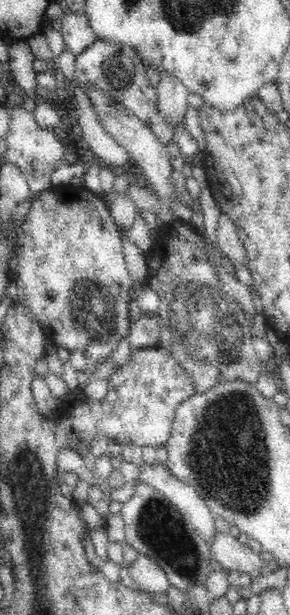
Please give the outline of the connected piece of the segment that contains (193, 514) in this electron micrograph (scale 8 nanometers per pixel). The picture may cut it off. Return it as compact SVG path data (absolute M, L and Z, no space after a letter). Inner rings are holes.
M159 462L147 465L139 482L157 488L182 513L209 549L214 546L214 540L218 536L214 523L216 517L196 489L175 479Z

